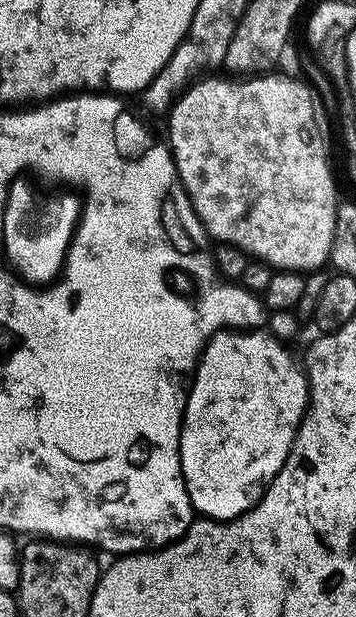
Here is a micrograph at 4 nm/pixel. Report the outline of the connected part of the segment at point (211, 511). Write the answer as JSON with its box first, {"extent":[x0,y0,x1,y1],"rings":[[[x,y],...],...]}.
{"extent":[180,330,309,521],"rings":[[[218,330],[207,341],[187,390],[180,435],[181,473],[190,505],[207,520],[231,521],[250,510],[287,461],[306,407],[309,385],[283,342],[265,330]]]}

